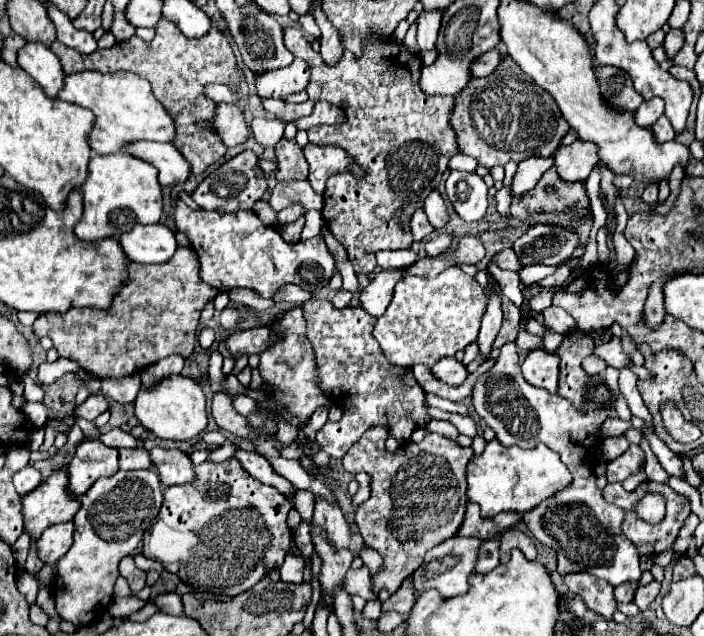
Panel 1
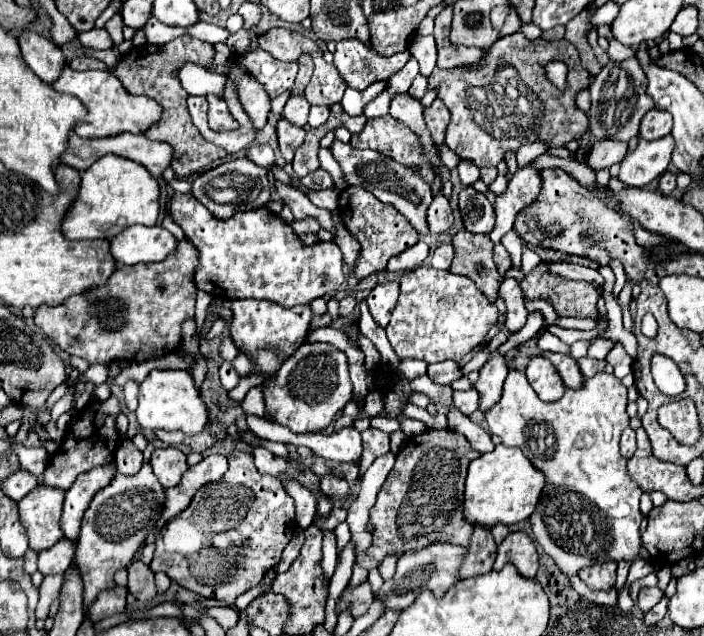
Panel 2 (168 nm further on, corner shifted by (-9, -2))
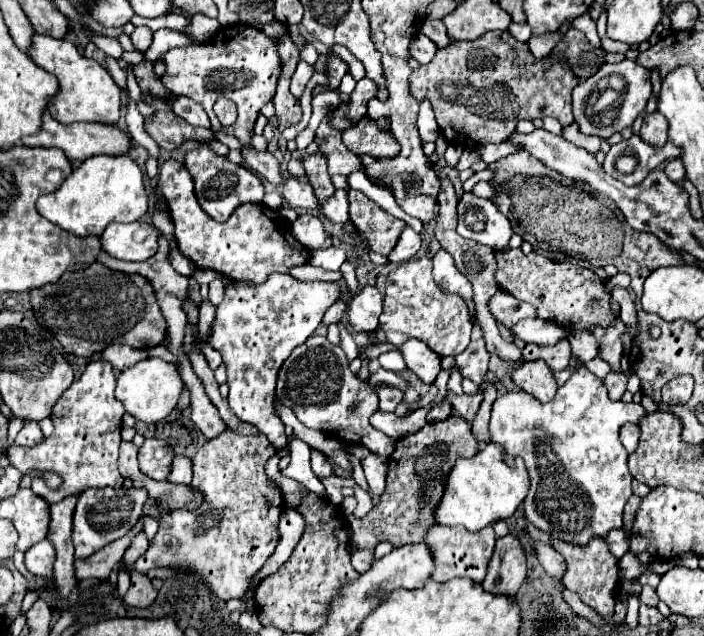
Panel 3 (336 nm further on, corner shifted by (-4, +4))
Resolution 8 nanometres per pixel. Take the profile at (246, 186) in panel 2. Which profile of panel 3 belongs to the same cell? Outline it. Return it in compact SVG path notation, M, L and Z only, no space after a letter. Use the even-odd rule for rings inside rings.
M200 147L196 151L190 151L184 159L184 165L188 173L194 179L194 189L196 189L196 199L200 207L214 217L216 221L226 221L228 215L242 203L260 203L264 197L264 185L262 181L244 165L236 165L228 161L226 157L216 155L214 151Z

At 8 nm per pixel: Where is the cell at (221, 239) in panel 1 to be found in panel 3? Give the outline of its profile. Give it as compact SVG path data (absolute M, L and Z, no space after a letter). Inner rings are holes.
M170 159L162 163L158 189L168 203L172 223L176 221L174 235L178 249L198 269L216 271L230 281L262 285L272 273L290 273L292 267L306 265L310 259L310 249L296 241L280 213L262 203L244 203L234 209L228 221L214 221L206 211L202 211L196 199L193 179L178 161Z

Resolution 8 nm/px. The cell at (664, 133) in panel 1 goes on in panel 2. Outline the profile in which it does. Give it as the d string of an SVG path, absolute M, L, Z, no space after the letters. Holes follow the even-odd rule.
M671 135L657 141L639 139L635 151L625 155L625 159L621 161L621 169L617 175L619 181L629 187L645 187L665 173L674 147L675 142Z

